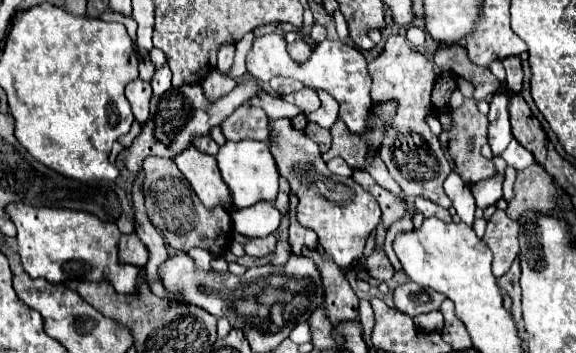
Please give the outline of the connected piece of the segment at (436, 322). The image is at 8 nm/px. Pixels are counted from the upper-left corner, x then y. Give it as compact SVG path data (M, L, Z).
M427 312L427 314L419 314L415 316L415 324L419 330L425 330L425 332L433 332L433 330L441 330L443 326L443 318L437 312Z

